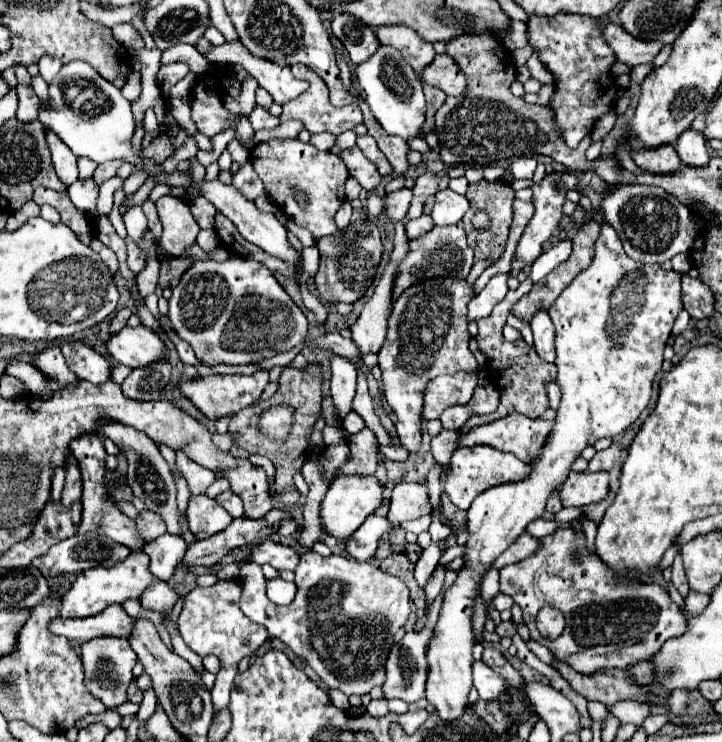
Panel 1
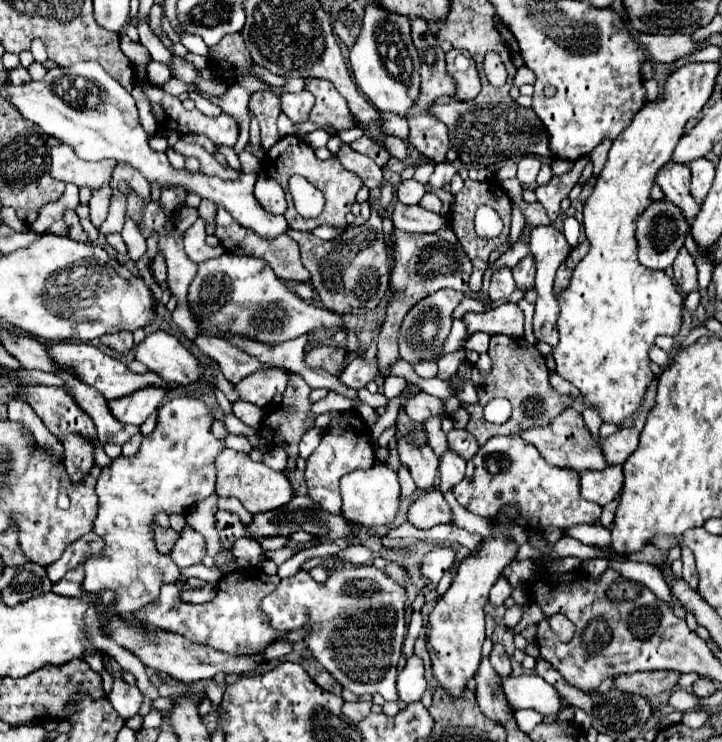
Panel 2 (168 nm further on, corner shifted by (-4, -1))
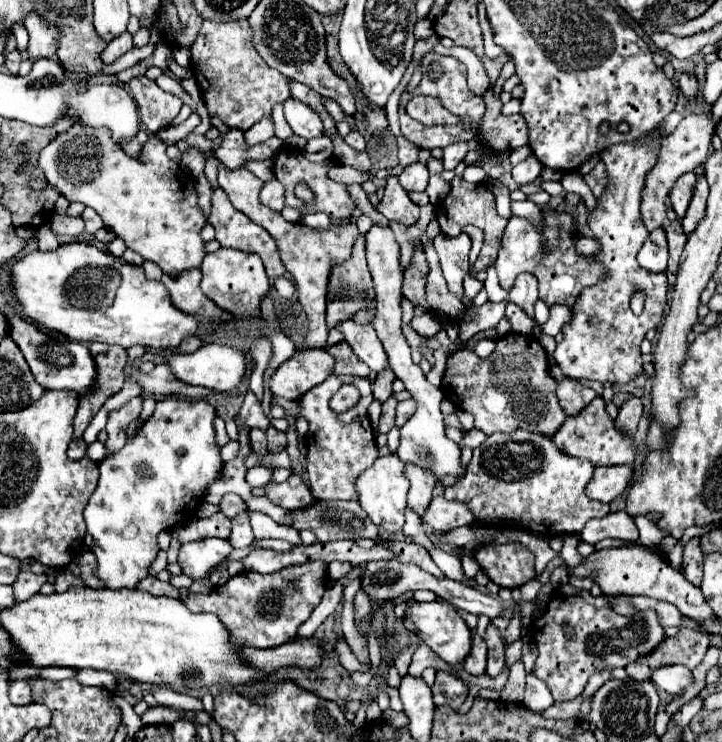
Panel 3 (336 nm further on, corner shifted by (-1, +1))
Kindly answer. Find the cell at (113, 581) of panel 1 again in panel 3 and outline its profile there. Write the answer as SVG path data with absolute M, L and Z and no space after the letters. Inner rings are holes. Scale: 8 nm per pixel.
M167 397L163 401L157 401L157 407L155 407L155 413L151 415L151 419L147 419L141 427L141 431L133 437L133 439L127 439L125 447L117 453L111 453L107 455L101 463L99 463L99 469L101 469L101 477L99 477L99 483L97 483L97 489L93 491L87 507L85 507L85 523L87 523L87 533L93 537L93 553L97 557L97 569L95 569L95 577L101 579L105 583L105 587L109 589L135 589L137 583L149 575L149 567L151 563L155 561L157 553L159 553L159 545L157 545L157 535L167 529L167 527L175 527L177 523L181 523L181 519L189 517L191 515L191 501L193 501L193 513L199 505L199 501L203 499L203 493L207 491L207 485L213 483L215 479L219 479L221 475L221 469L223 469L223 459L221 459L221 447L217 445L217 439L215 439L215 427L213 427L213 419L215 419L215 407L207 401L199 401L199 399L181 399L181 397Z

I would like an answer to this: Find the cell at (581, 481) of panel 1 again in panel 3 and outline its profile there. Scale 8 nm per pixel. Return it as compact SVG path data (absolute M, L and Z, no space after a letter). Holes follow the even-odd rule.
M611 465L611 467L595 467L595 473L585 489L587 497L611 503L615 497L619 497L627 485L631 483L633 467L631 465Z

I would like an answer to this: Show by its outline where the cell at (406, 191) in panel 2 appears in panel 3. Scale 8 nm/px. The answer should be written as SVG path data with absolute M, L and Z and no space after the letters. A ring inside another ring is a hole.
M413 163L405 167L399 175L399 183L405 191L425 191L427 181L429 181L429 171L421 163Z

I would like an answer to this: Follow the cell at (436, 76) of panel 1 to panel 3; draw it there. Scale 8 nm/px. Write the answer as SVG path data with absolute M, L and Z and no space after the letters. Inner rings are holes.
M437 45L435 47L435 53L441 53L441 55L451 55L455 57L457 61L461 61L465 67L467 67L467 85L469 89L475 93L475 95L483 95L489 87L489 77L483 69L483 63L477 59L475 53L471 53L469 49L465 47L443 47L443 45Z

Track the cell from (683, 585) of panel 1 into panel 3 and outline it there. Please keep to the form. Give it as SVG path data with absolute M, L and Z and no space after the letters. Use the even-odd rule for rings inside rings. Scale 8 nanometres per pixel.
M693 537L685 545L685 551L683 551L683 575L693 585L701 583L701 577L703 577L703 553L701 553L697 537Z

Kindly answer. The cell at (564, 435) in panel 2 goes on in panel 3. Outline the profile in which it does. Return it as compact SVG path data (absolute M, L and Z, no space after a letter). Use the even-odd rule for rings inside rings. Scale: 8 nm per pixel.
M595 397L585 409L579 411L579 415L567 415L563 425L555 431L555 435L551 435L551 441L555 443L555 447L561 449L561 453L591 461L595 467L623 465L623 463L633 465L633 461L637 459L633 441L629 441L615 429L613 419L607 415L605 401L601 397Z

